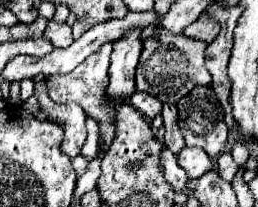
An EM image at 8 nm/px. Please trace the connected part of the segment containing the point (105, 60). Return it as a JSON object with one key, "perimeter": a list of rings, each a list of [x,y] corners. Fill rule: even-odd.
{"perimeter":[[[103,45],[93,57],[87,57],[77,69],[73,69],[67,75],[53,75],[47,79],[47,89],[49,97],[55,103],[77,103],[83,107],[85,113],[89,113],[93,119],[99,121],[101,127],[101,141],[105,143],[105,151],[113,141],[113,117],[109,117],[109,109],[101,105],[101,97],[105,95],[105,85],[107,85],[107,67],[109,67],[109,55],[111,55],[111,45]]]}

